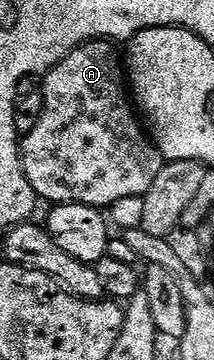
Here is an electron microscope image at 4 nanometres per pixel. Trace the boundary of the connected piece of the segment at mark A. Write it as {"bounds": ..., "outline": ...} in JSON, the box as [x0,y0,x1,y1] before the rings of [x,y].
{"bounds":[20,39,166,209],"outline":[[[93,39],[74,48],[57,67],[43,76],[42,121],[38,121],[34,133],[23,136],[20,160],[34,193],[43,202],[45,199],[48,205],[81,203],[87,207],[107,209],[114,201],[122,201],[122,197],[144,196],[150,185],[154,185],[154,177],[158,177],[164,167],[166,160],[146,134],[130,98],[121,52],[119,55],[112,47],[115,46],[109,40]]]}

